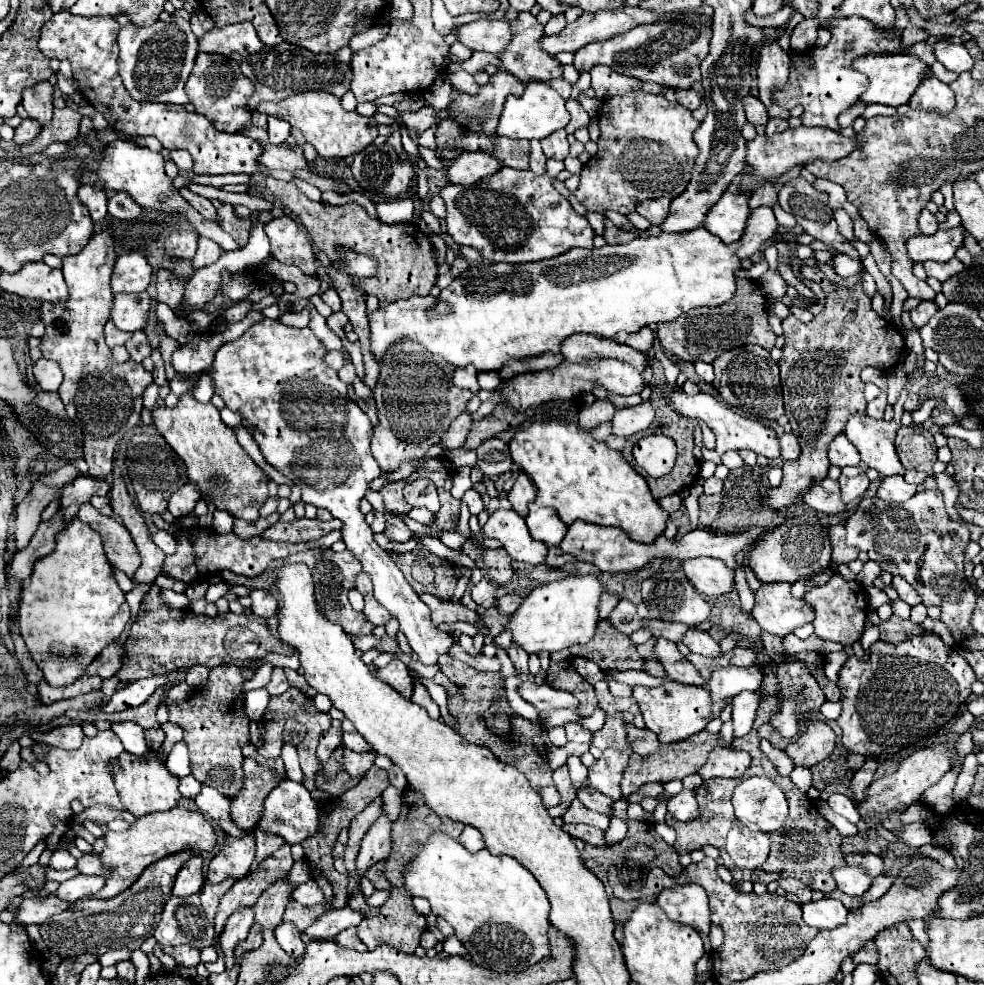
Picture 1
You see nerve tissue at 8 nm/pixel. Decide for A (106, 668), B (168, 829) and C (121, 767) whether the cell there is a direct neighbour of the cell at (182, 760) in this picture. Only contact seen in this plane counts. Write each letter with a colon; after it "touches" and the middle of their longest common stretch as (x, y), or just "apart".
A: apart
B: apart
C: touches (171, 772)

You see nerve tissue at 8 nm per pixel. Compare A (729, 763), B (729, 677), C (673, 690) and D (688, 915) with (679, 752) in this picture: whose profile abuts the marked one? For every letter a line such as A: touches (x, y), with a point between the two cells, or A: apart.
A: touches (706, 756)
B: apart
C: touches (685, 739)
D: apart

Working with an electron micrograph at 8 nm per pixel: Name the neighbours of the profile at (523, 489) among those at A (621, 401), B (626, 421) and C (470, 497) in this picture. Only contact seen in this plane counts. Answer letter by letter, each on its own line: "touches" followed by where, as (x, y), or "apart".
A: apart
B: apart
C: apart

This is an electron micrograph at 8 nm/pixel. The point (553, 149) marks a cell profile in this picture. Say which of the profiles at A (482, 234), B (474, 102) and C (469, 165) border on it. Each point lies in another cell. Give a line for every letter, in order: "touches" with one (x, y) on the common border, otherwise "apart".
A: touches (555, 159)
B: apart
C: apart

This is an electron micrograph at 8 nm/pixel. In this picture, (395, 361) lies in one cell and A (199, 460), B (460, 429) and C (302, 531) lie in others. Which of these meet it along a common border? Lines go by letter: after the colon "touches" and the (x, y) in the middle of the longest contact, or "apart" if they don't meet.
A: apart
B: touches (449, 425)
C: apart

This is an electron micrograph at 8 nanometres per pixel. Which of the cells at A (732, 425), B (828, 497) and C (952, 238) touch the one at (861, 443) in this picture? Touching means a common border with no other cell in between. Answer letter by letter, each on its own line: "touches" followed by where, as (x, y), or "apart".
A: apart
B: apart
C: apart

